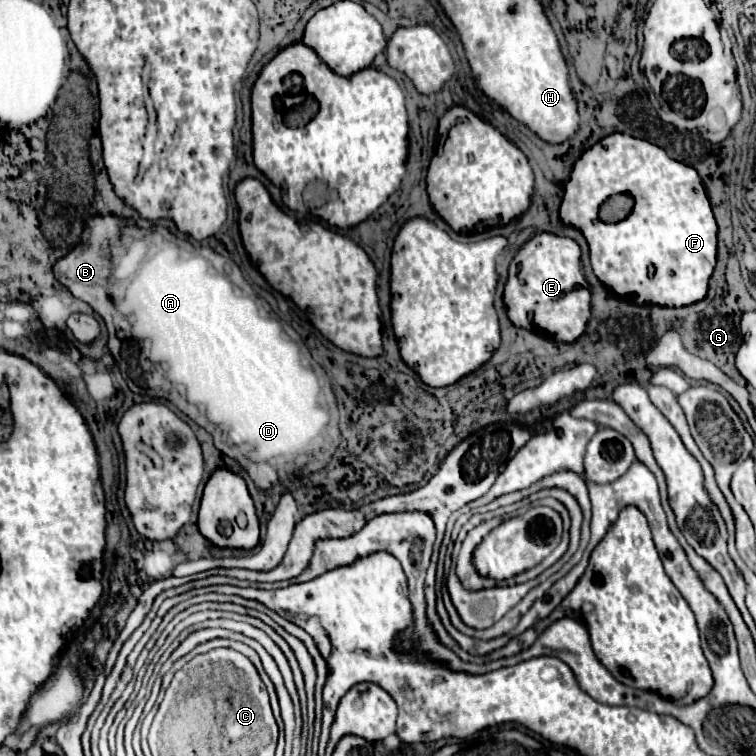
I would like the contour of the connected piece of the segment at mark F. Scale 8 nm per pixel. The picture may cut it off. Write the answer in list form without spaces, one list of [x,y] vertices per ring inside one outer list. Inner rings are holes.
[[[615,132],[615,134],[609,134],[605,136],[601,142],[597,142],[595,146],[591,146],[589,150],[585,150],[581,154],[581,158],[575,162],[573,166],[573,172],[571,172],[571,178],[565,186],[565,198],[561,202],[561,220],[565,224],[571,224],[573,228],[581,230],[583,236],[587,238],[589,242],[589,248],[591,248],[591,266],[593,266],[593,272],[595,276],[607,286],[611,288],[615,294],[619,296],[633,296],[637,294],[637,302],[639,304],[657,304],[657,306],[689,306],[689,304],[695,304],[699,300],[703,300],[707,296],[707,284],[709,284],[709,278],[713,274],[713,268],[715,268],[715,262],[717,262],[717,222],[713,218],[713,212],[711,212],[711,204],[709,204],[709,198],[707,198],[707,192],[703,188],[703,182],[699,178],[699,174],[687,166],[687,164],[681,164],[677,160],[671,160],[665,150],[661,150],[659,146],[647,142],[647,140],[641,140],[641,138],[633,138],[629,134],[621,134],[621,132]],[[621,192],[627,192],[635,198],[635,208],[633,212],[617,222],[617,224],[605,224],[599,220],[599,206],[603,204],[603,200],[607,200],[609,196],[613,194],[621,194]]]

